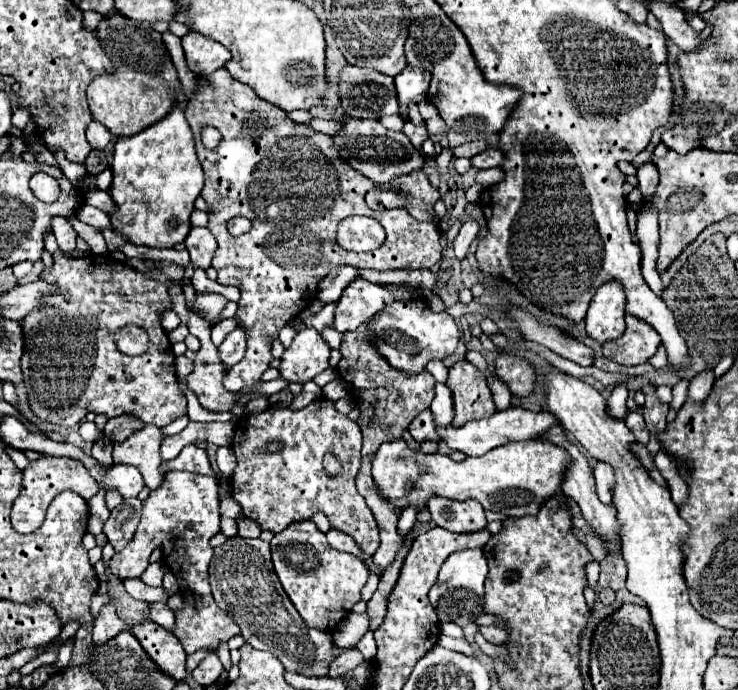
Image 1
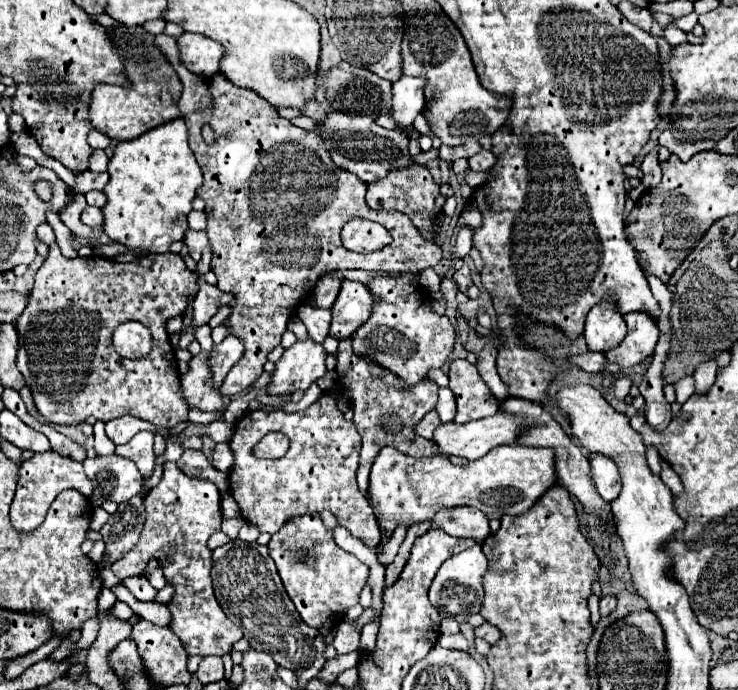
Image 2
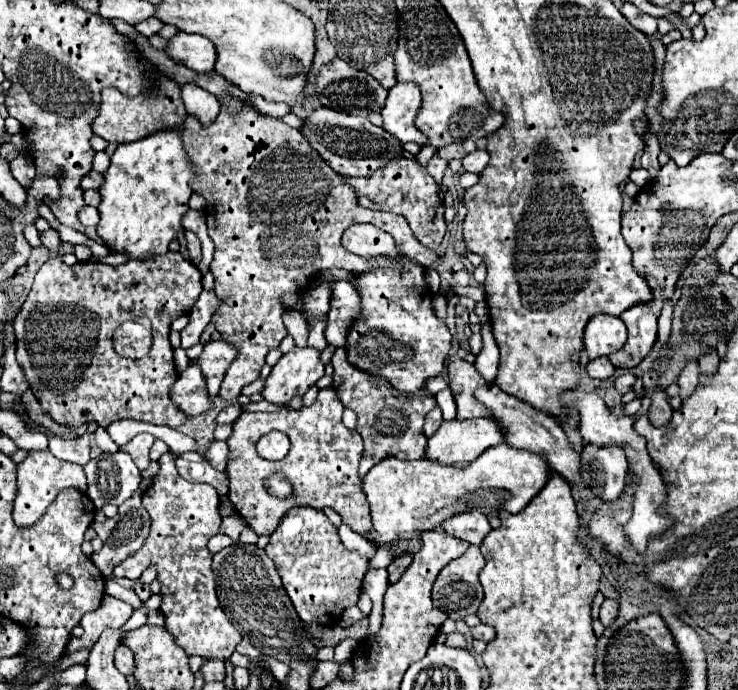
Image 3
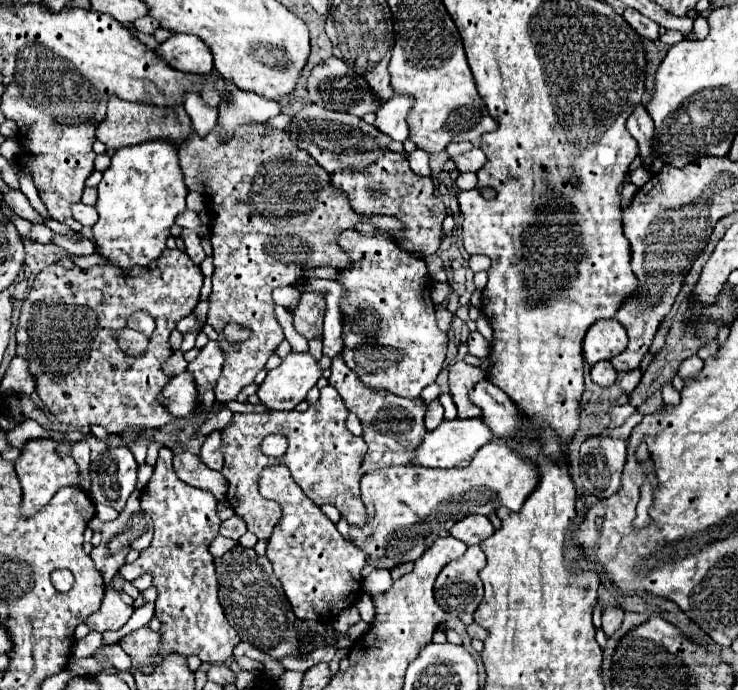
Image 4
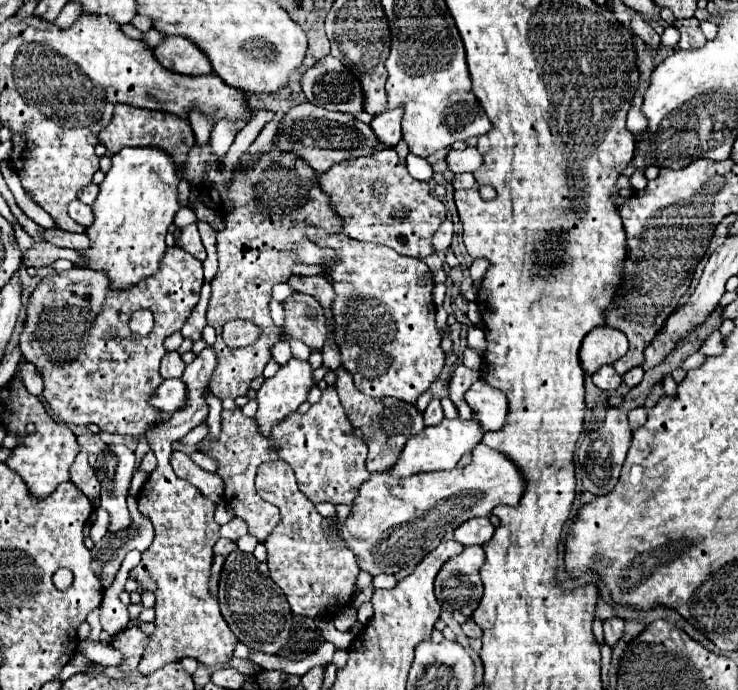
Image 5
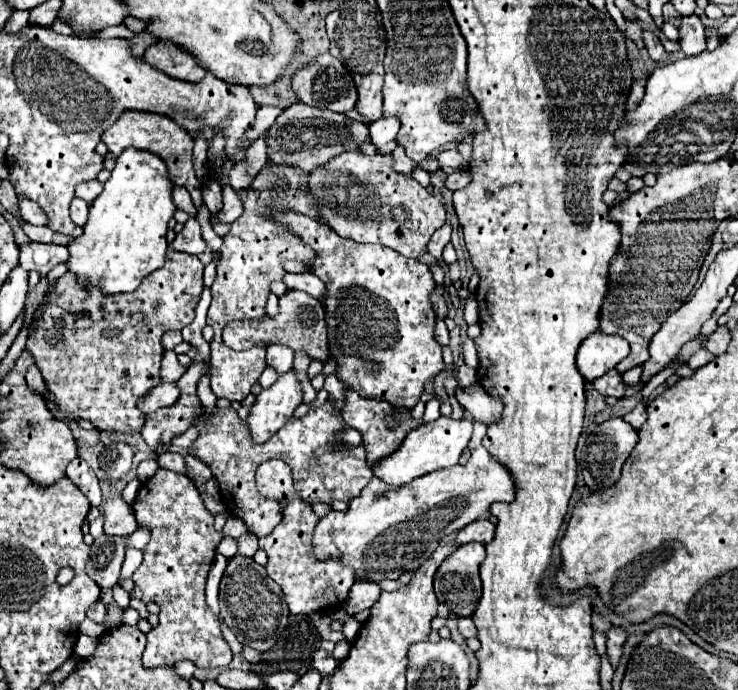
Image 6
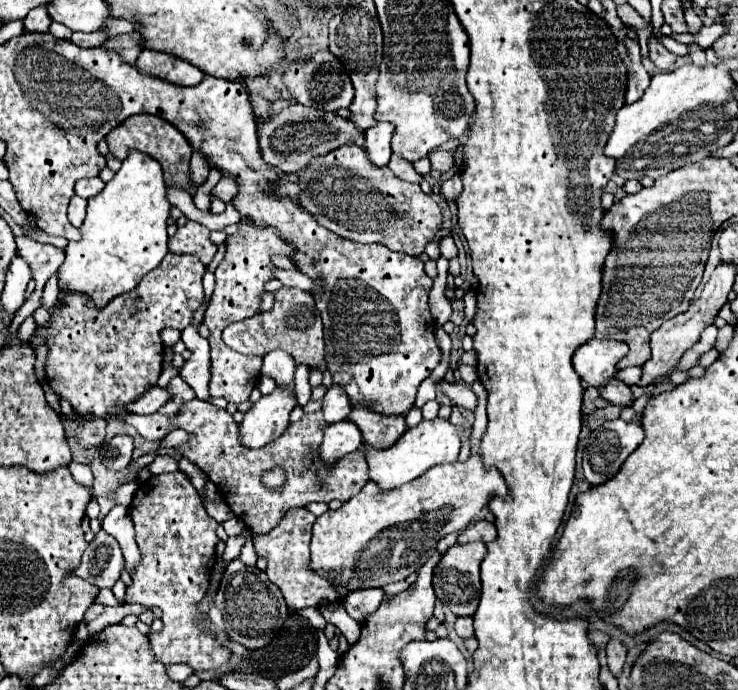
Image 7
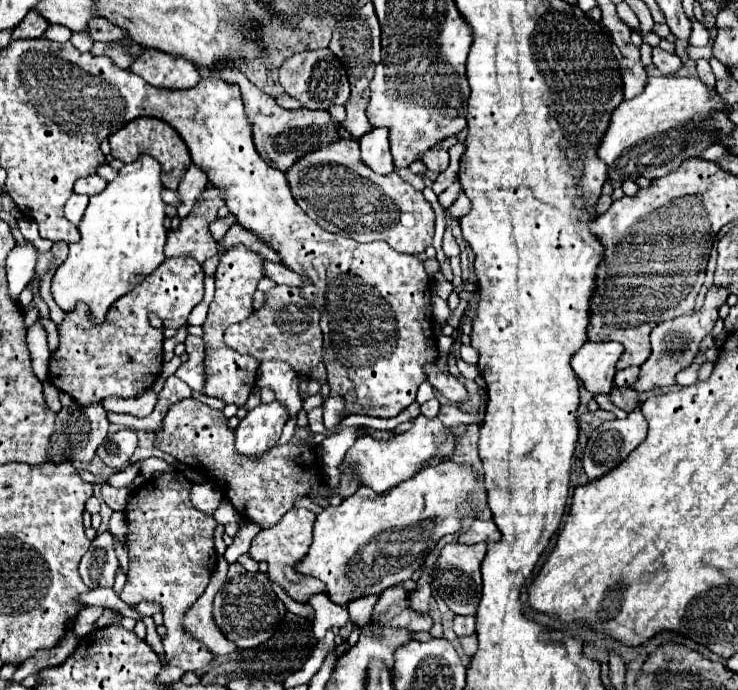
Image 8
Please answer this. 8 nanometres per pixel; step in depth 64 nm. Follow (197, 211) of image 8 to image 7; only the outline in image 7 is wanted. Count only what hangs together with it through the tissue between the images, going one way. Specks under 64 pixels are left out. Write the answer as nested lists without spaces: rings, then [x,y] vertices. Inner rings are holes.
[[[222,178],[216,186],[214,186],[214,190],[210,192],[212,194],[212,198],[218,198],[218,200],[222,200],[222,202],[228,202],[228,200],[232,200],[232,196],[236,194],[236,182],[234,180],[230,180],[230,178]],[[188,220],[168,238],[168,252],[172,254],[192,254],[202,264],[210,264],[216,254],[216,244],[210,240],[210,230],[198,222]]]

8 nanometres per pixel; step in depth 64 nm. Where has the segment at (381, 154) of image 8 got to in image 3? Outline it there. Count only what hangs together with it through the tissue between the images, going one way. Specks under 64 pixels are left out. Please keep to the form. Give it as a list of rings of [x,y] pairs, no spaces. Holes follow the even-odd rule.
[[[396,84],[388,92],[384,110],[380,110],[384,122],[382,128],[388,130],[392,136],[396,136],[402,144],[418,142],[420,146],[424,146],[426,138],[414,126],[418,110],[420,110],[420,88],[416,84]]]

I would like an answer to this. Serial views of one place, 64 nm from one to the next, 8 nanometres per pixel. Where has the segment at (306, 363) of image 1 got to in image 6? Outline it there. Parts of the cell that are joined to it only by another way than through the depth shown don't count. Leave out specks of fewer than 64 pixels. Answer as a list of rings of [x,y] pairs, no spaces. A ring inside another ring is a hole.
[[[294,370],[282,374],[274,386],[256,396],[256,404],[246,418],[248,432],[256,444],[264,444],[276,434],[290,418],[294,408],[302,402],[300,382]]]

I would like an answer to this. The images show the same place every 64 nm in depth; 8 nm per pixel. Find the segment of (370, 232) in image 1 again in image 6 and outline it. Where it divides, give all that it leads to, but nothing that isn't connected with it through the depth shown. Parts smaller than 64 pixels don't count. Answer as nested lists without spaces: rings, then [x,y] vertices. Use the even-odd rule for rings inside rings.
[[[280,212],[272,214],[270,218],[280,222],[286,230],[292,230],[292,234],[300,236],[316,252],[316,258],[306,262],[306,266],[326,286],[324,308],[328,324],[328,350],[330,358],[336,360],[336,378],[350,384],[364,398],[386,400],[396,408],[414,408],[424,390],[424,382],[444,370],[442,346],[434,338],[436,316],[430,304],[430,292],[434,290],[436,282],[428,266],[420,260],[404,258],[382,244],[358,244],[344,240],[328,226],[318,224],[314,218],[304,214]]]

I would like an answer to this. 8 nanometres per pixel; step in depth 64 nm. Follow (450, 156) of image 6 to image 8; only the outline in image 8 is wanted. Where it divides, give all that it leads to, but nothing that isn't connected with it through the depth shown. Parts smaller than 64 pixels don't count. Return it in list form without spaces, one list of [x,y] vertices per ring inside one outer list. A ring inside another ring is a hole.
[[[432,148],[432,150],[428,150],[428,154],[422,156],[422,162],[432,172],[444,172],[450,164],[450,156],[448,156],[448,150]]]

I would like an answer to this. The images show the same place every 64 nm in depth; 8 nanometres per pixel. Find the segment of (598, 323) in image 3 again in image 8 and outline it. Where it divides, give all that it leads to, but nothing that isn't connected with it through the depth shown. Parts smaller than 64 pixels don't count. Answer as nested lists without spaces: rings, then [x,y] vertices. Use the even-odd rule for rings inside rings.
[[[586,342],[572,358],[572,370],[592,394],[608,394],[614,384],[616,362],[622,356],[620,342]]]

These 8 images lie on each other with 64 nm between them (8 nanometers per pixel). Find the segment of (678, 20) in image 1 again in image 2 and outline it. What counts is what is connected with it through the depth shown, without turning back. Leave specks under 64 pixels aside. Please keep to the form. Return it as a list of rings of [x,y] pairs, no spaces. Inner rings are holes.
[[[670,24],[670,26],[664,30],[664,38],[666,38],[666,42],[668,42],[668,44],[676,46],[676,44],[686,42],[686,32],[682,32],[682,30],[678,30],[676,26],[672,26],[672,24]]]

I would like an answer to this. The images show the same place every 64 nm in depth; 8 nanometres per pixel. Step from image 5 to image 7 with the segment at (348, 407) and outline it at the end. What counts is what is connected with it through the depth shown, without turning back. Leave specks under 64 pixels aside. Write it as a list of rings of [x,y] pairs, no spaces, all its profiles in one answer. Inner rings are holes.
[[[364,406],[352,408],[348,420],[360,428],[364,444],[374,448],[390,448],[406,432],[406,422],[402,416],[386,418],[382,414],[374,414]]]

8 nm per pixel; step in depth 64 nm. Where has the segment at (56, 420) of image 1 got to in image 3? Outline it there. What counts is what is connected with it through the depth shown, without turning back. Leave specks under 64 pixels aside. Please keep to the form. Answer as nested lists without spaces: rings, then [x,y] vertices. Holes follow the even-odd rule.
[[[46,230],[46,232],[40,232],[40,240],[42,240],[42,246],[50,248],[52,252],[56,252],[56,248],[60,246],[60,240],[58,240],[58,232],[56,230]],[[166,252],[152,260],[132,260],[120,266],[106,264],[74,264],[66,266],[60,258],[50,258],[34,278],[34,286],[22,304],[16,320],[16,358],[26,372],[30,388],[38,398],[42,410],[62,426],[82,426],[96,422],[108,428],[116,420],[140,420],[150,424],[166,424],[178,428],[186,416],[172,404],[170,386],[178,372],[172,360],[172,346],[168,344],[170,324],[192,310],[202,292],[202,272],[186,260],[180,252]],[[146,316],[152,322],[152,348],[140,360],[118,356],[112,348],[114,330],[130,320]]]

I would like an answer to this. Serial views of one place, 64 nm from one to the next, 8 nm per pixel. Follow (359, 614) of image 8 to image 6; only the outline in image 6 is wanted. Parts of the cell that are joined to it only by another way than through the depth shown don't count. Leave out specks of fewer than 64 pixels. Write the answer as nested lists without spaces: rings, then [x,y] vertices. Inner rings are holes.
[[[356,582],[348,594],[348,602],[344,602],[344,610],[350,616],[356,616],[362,610],[368,610],[376,604],[376,598],[380,598],[380,586],[374,582]]]

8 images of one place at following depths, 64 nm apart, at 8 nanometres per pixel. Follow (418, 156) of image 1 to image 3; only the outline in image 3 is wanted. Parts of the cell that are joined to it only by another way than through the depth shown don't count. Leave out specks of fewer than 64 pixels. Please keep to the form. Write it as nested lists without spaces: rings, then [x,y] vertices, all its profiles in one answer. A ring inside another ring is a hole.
[[[316,108],[312,116],[304,120],[300,132],[320,154],[320,158],[324,158],[324,162],[328,162],[328,166],[332,166],[332,170],[342,176],[370,176],[372,172],[384,168],[390,160],[402,158],[402,144],[384,128],[374,126],[368,118],[340,114],[332,108]]]

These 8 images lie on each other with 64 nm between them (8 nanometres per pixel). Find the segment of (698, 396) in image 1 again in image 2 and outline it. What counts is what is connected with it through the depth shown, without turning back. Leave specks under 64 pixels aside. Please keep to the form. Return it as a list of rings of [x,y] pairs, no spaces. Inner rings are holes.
[[[712,360],[712,362],[704,362],[704,366],[698,366],[698,368],[696,368],[696,372],[694,372],[694,380],[696,380],[696,392],[698,392],[698,394],[706,392],[706,390],[714,384],[716,370],[718,370],[716,360]]]

